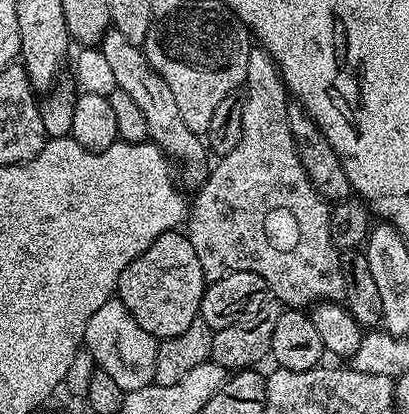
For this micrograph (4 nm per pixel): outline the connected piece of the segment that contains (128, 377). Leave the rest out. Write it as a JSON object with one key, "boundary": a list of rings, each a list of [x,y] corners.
{"boundary":[[[117,297],[104,301],[104,305],[92,313],[84,340],[85,350],[92,353],[95,368],[108,373],[108,377],[112,377],[112,381],[116,381],[116,385],[125,392],[144,389],[154,383],[158,345],[159,340],[136,325],[136,317],[128,313]]]}

